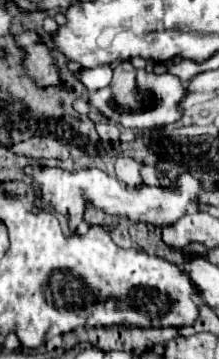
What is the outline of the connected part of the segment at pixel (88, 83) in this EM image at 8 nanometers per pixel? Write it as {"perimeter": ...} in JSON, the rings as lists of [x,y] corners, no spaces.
{"perimeter":[[[101,65],[101,67],[95,67],[95,69],[85,69],[81,73],[77,73],[77,79],[81,83],[85,83],[85,87],[89,91],[97,91],[101,87],[107,87],[111,83],[111,75],[113,71],[109,69],[109,65]]]}

